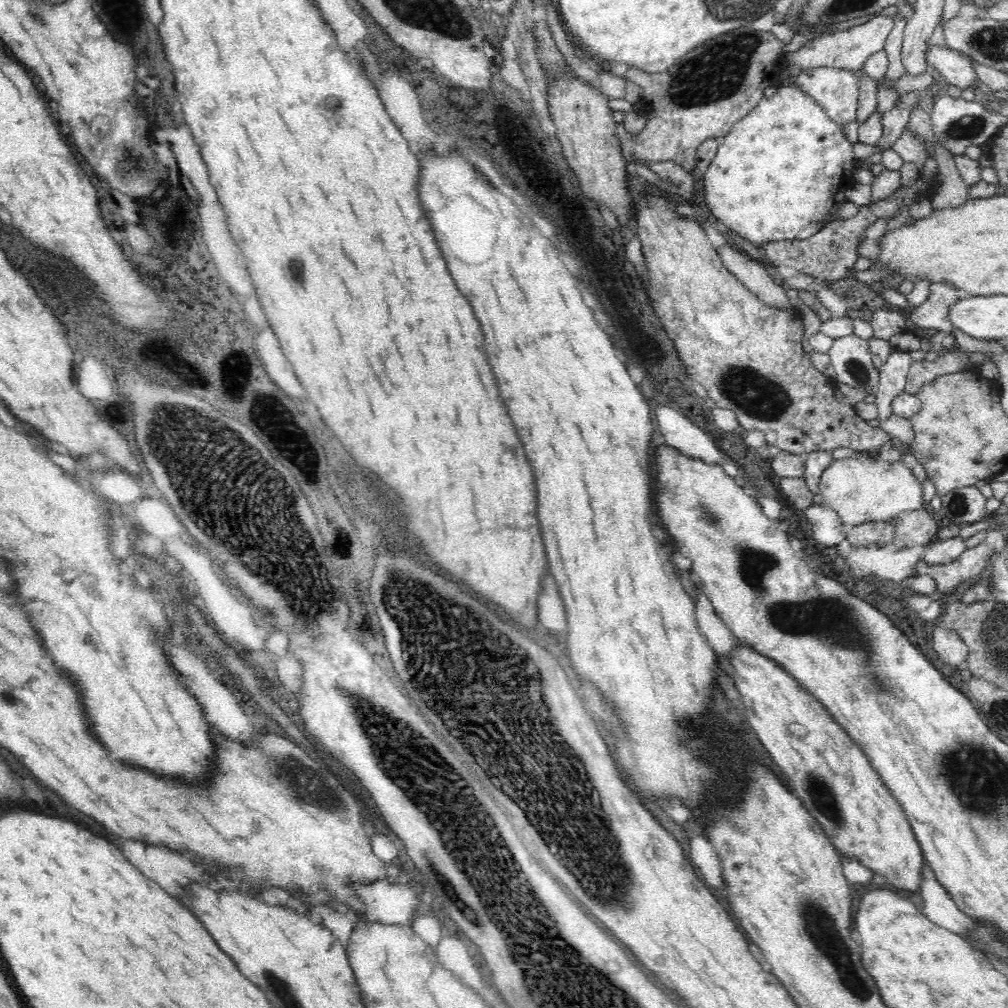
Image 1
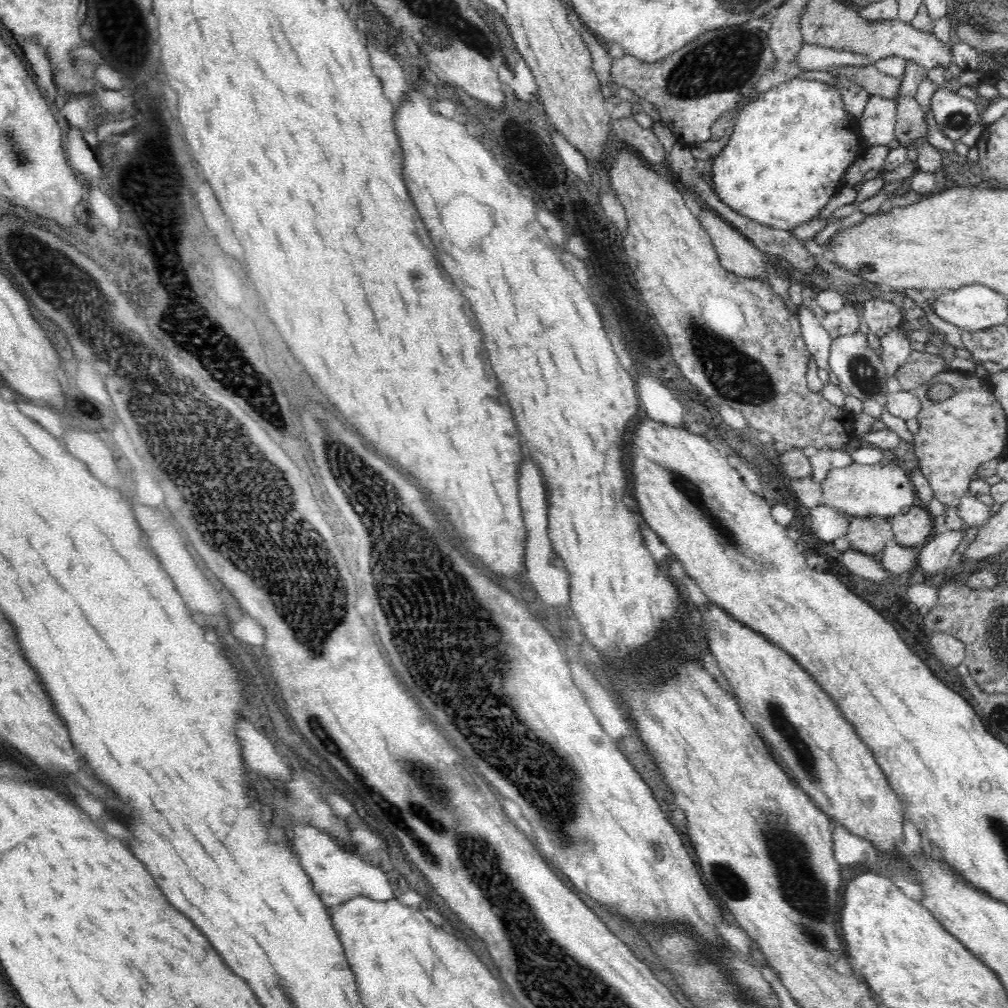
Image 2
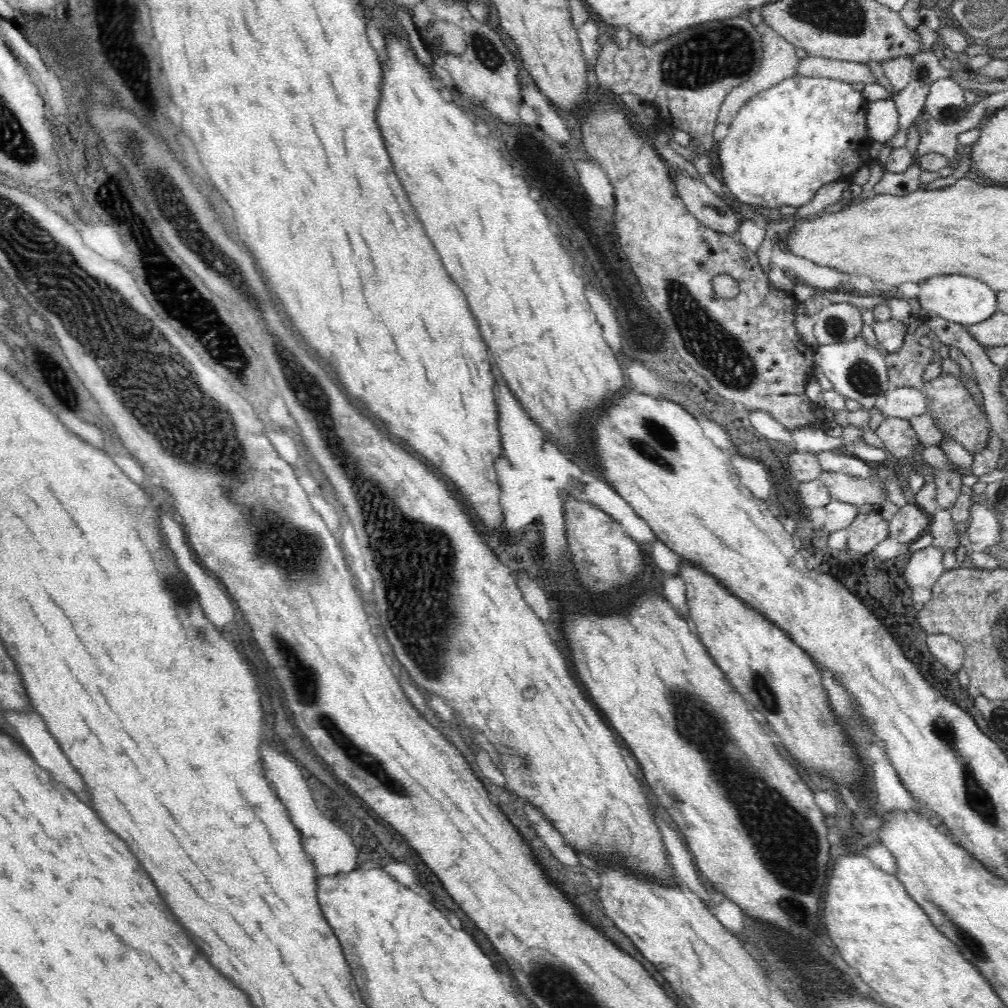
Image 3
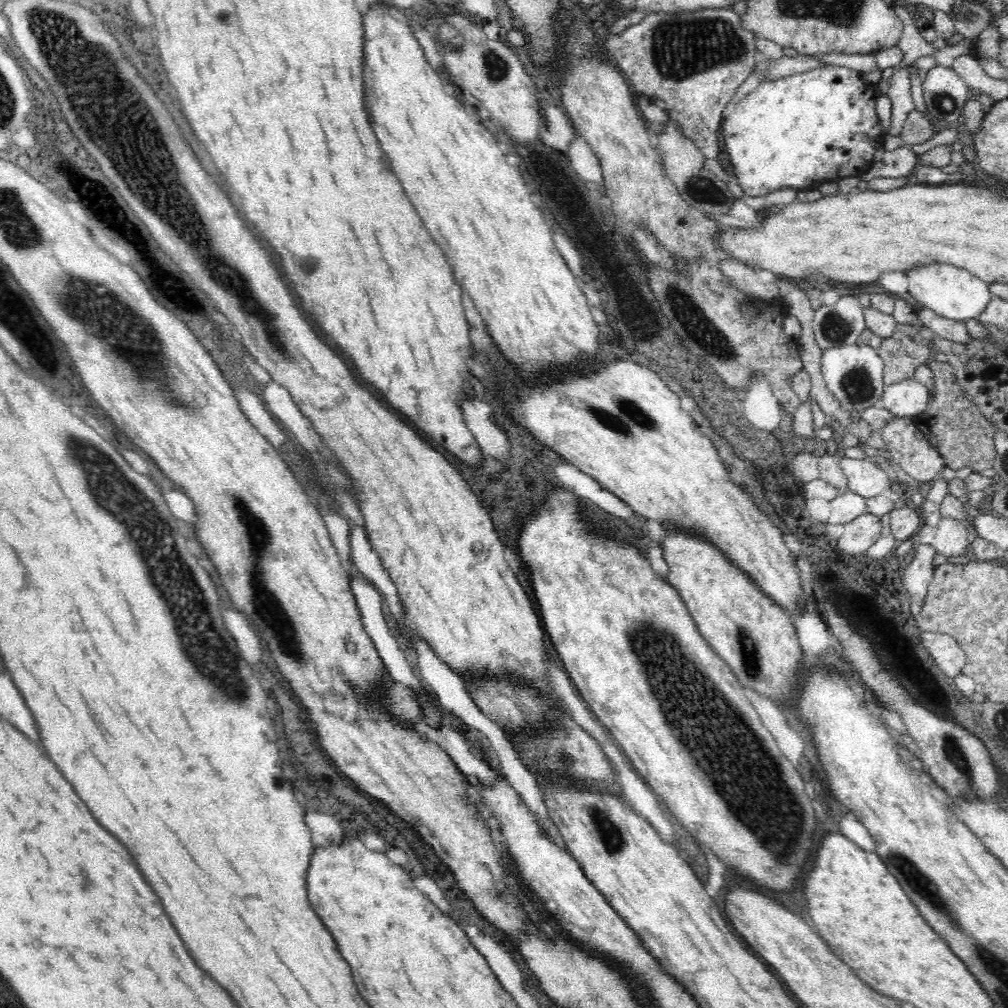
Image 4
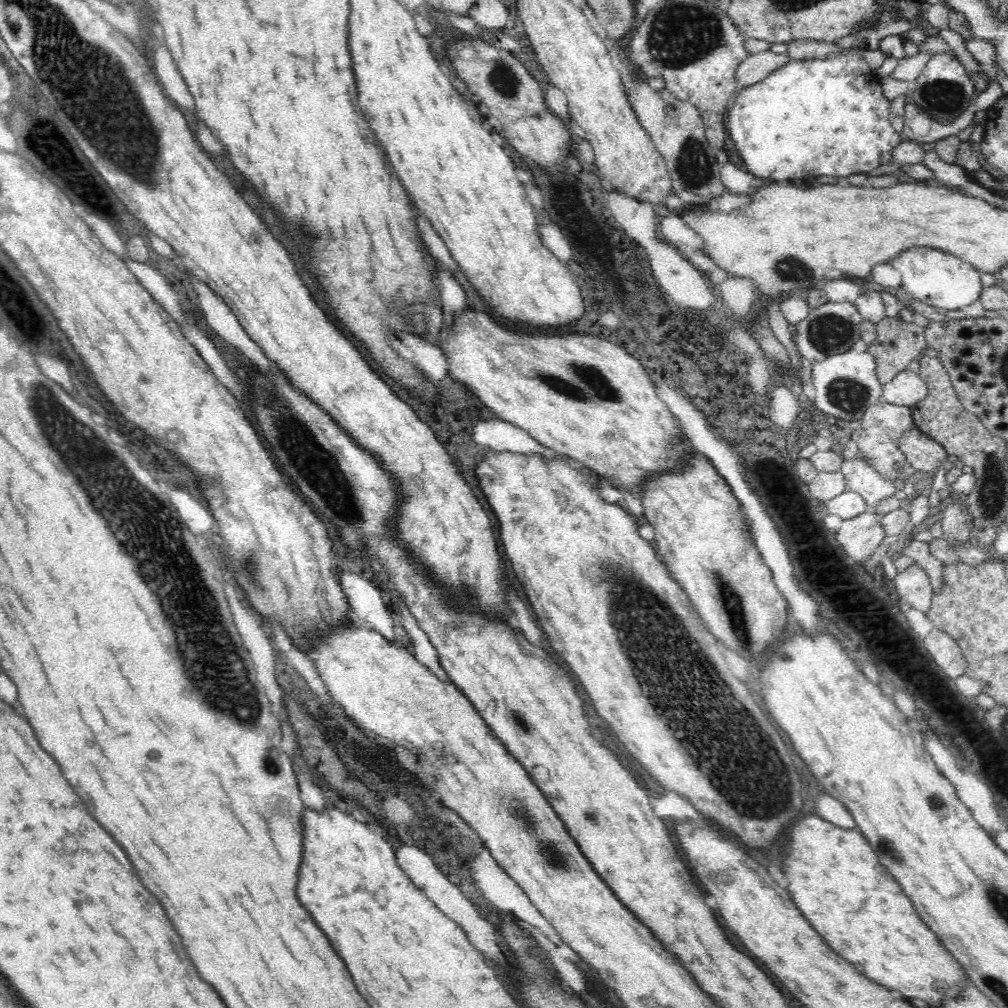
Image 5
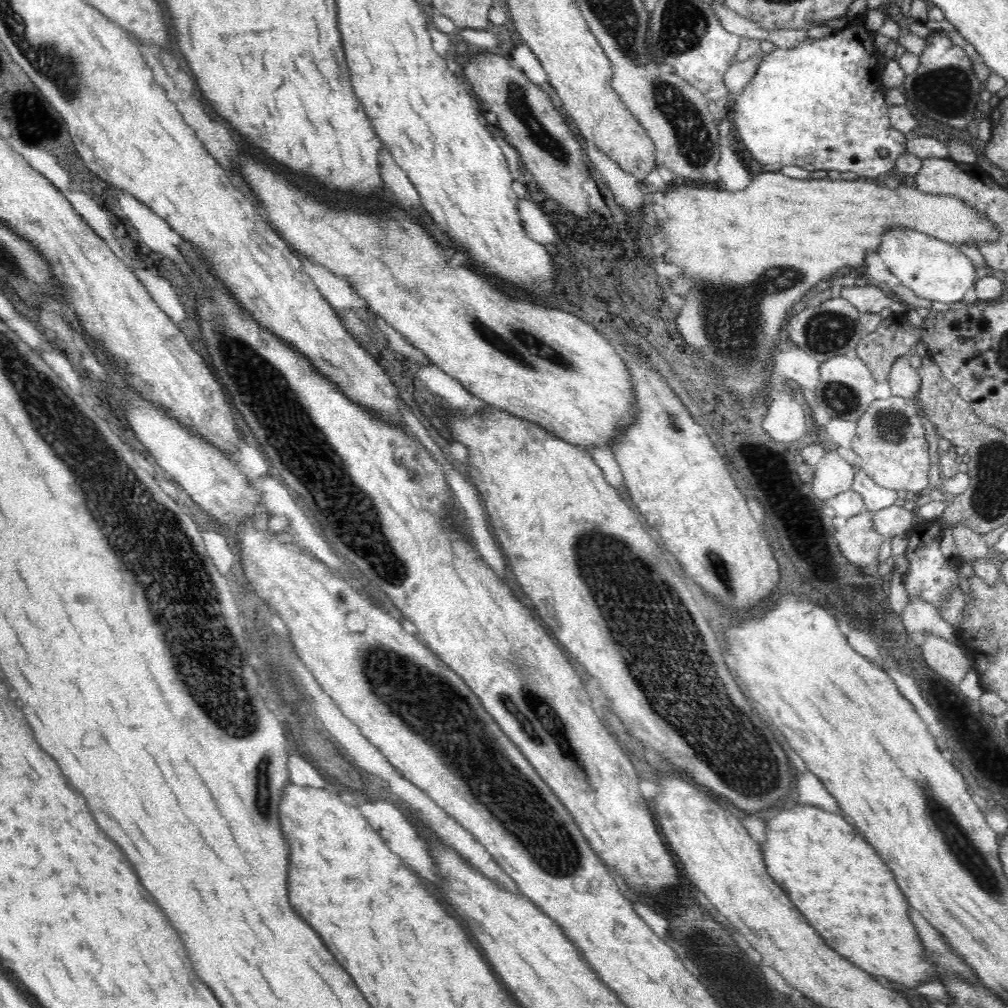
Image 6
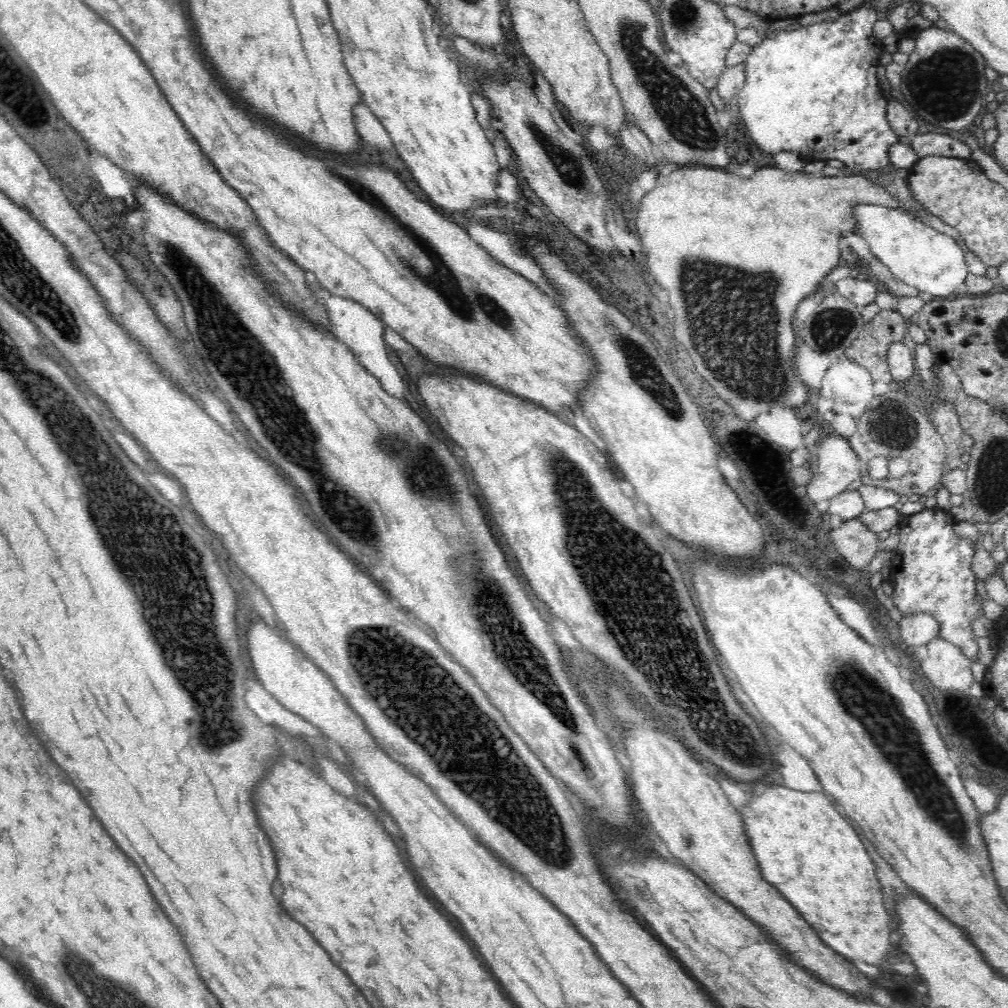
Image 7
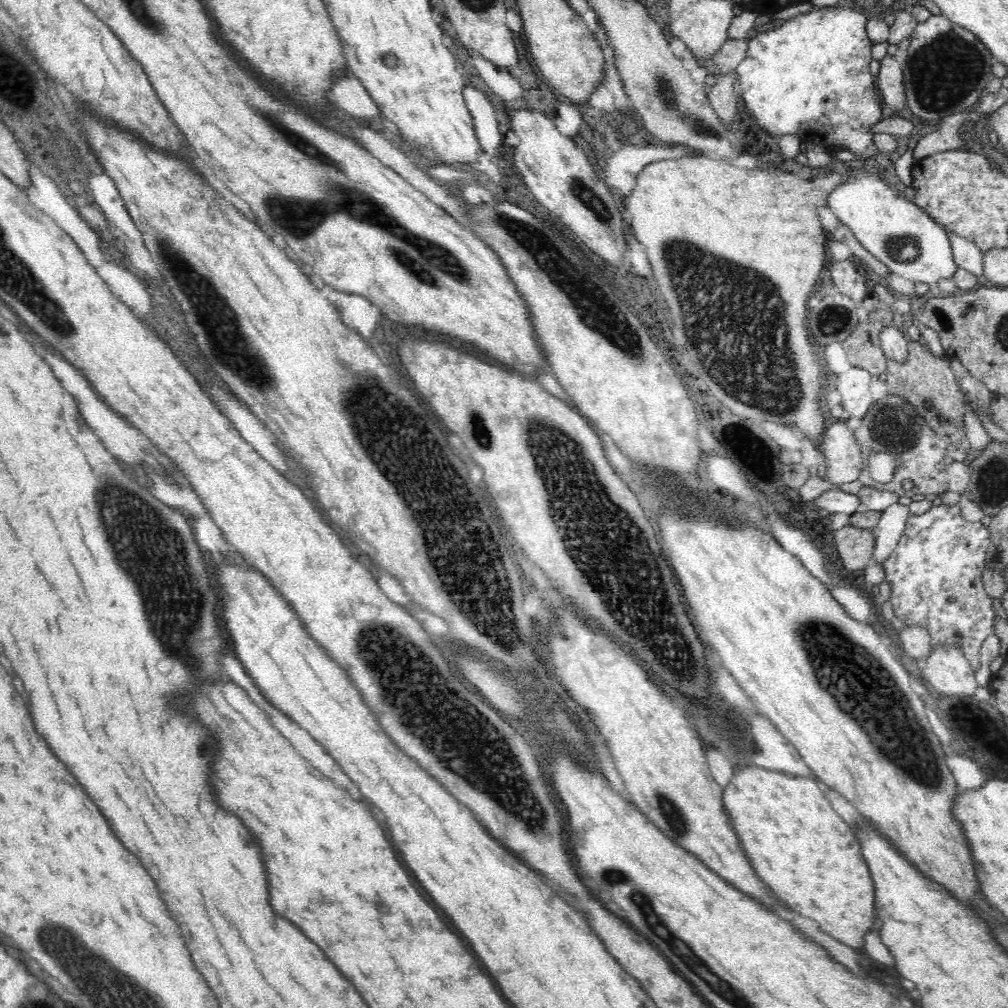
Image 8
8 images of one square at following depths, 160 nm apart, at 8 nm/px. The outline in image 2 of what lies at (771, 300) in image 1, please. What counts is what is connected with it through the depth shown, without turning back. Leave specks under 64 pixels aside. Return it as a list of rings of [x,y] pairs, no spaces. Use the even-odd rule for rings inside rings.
[[[702,202],[700,205],[699,221],[710,235],[722,267],[736,276],[762,277],[769,283],[766,267],[760,259],[761,252],[756,246],[710,207]]]

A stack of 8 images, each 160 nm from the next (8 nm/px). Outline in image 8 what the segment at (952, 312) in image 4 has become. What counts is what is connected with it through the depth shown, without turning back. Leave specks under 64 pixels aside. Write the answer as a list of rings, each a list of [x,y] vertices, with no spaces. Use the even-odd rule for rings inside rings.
[[[854,169],[831,190],[827,206],[855,234],[862,246],[890,271],[914,282],[936,286],[959,267],[953,259],[947,230],[918,205],[900,196],[872,170]]]

